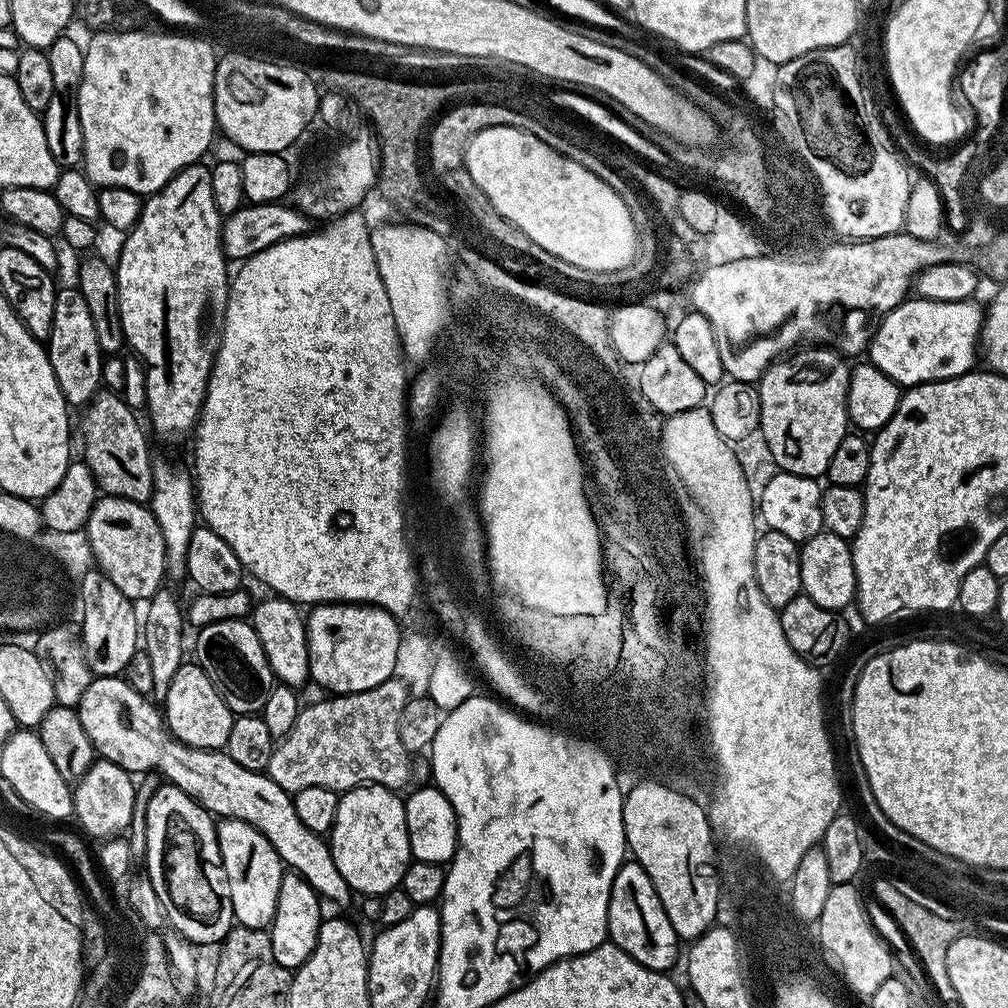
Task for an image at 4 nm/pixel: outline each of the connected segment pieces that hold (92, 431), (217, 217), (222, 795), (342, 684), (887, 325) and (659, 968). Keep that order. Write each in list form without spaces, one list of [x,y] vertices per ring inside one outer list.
[[[109,390],[97,392],[83,409],[84,421],[80,432],[84,435],[82,459],[90,466],[97,489],[109,496],[121,496],[147,505],[152,498],[152,465],[154,457],[148,453],[148,440],[137,413],[124,401],[123,395]]]
[[[197,162],[182,169],[176,177],[143,201],[140,217],[123,237],[120,261],[114,271],[118,286],[118,314],[122,318],[125,345],[139,356],[146,374],[146,413],[160,436],[184,436],[193,431],[208,393],[208,383],[220,336],[230,287],[230,261],[224,255],[220,230],[222,217],[214,206],[210,186],[211,167]]]
[[[123,675],[98,676],[86,686],[82,702],[77,706],[78,718],[96,747],[97,757],[122,766],[129,774],[148,772],[153,768],[164,775],[169,784],[176,784],[190,798],[211,812],[213,817],[237,820],[254,826],[274,846],[281,861],[291,871],[303,876],[316,895],[332,904],[348,904],[354,893],[334,866],[332,849],[323,835],[306,828],[298,818],[293,797],[278,782],[263,772],[238,766],[227,751],[211,748],[191,748],[177,740],[166,727],[161,709],[148,701],[143,692],[134,690]]]
[[[317,604],[307,613],[308,630],[308,675],[311,683],[329,688],[332,694],[347,694],[370,690],[382,682],[393,679],[396,672],[399,642],[402,628],[399,628],[397,617],[392,616],[385,608],[367,604]]]
[[[906,298],[878,321],[868,346],[867,359],[901,386],[949,380],[973,371],[978,364],[980,330],[984,326],[985,313],[985,309],[975,302],[972,298],[962,301]]]
[[[638,863],[621,864],[614,878],[614,886],[610,890],[608,940],[626,950],[626,954],[630,954],[634,962],[655,972],[667,973],[672,970],[668,968],[675,966],[679,952],[681,955],[681,941],[674,926],[670,926],[670,918],[666,918],[666,910],[662,910],[662,902],[658,902],[658,890],[654,890],[650,874],[646,874],[646,870],[642,870]]]

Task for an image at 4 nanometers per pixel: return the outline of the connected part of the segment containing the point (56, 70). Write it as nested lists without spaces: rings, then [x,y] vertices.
[[[62,34],[46,49],[50,58],[50,74],[54,77],[54,98],[42,114],[47,145],[61,169],[72,170],[84,159],[82,122],[78,118],[78,86],[84,77],[84,48],[68,34]]]

